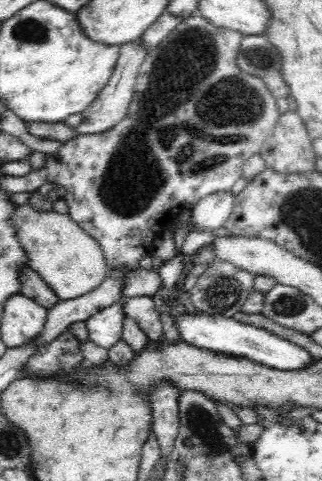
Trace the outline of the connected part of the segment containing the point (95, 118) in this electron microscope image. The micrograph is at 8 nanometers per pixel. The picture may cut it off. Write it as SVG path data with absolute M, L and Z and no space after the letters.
M139 40L120 47L116 65L112 71L111 77L107 81L107 85L97 93L97 97L91 101L89 107L87 107L85 111L82 111L81 122L73 127L75 136L103 133L107 131L107 129L111 129L113 125L117 125L117 123L127 115L127 107L129 107L129 101L131 101L133 95L135 77L137 77L139 65L143 63L143 59L145 59L145 55L147 54L144 47L140 45Z

